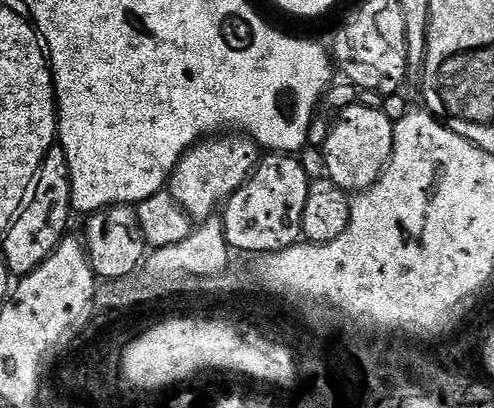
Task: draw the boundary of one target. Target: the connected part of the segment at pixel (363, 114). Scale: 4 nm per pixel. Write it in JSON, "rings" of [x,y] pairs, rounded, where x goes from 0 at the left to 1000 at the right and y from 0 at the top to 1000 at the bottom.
{"rings":[[[727,248],[682,275],[684,294],[674,297],[662,326],[662,350],[648,370],[660,397],[658,426],[702,473],[741,468],[773,431],[773,417],[798,373],[800,294],[779,279],[771,260],[739,262]]]}

